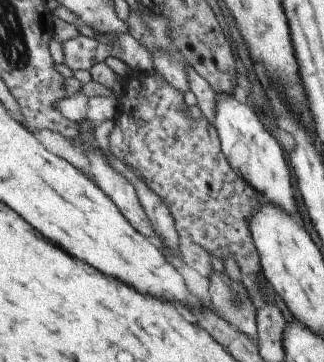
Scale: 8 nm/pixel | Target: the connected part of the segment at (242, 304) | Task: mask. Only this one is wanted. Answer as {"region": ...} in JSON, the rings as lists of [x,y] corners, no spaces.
{"region":[[[213,270],[208,276],[208,288],[206,289],[206,298],[209,304],[212,304],[219,317],[222,317],[228,324],[237,328],[238,331],[243,332],[250,338],[257,338],[257,324],[255,319],[255,312],[245,286],[241,282],[231,280],[226,273],[218,273]]]}

